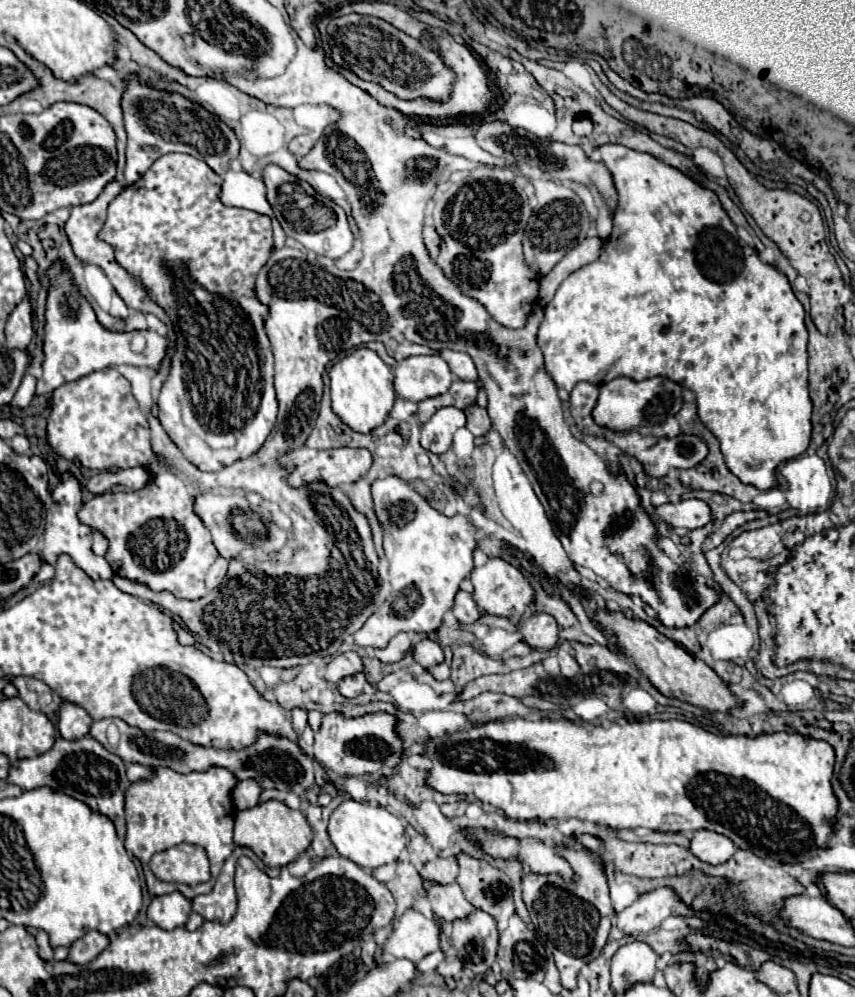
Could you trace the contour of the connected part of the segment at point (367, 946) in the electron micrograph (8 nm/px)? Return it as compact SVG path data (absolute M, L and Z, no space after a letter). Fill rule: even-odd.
M369 940L363 944L361 948L361 959L369 967L375 966L374 955L377 949L377 944L374 940Z

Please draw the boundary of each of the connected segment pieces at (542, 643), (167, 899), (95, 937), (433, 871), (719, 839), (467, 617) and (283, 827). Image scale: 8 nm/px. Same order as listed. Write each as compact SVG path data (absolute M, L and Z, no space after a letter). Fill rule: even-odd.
M533 614L517 624L519 624L519 632L523 634L525 642L535 650L541 648L547 652L547 650L555 648L559 642L557 622L549 614Z
M181 892L155 896L147 908L149 920L153 920L163 930L185 926L189 914L191 914L191 900L187 900Z
M91 930L69 946L69 958L67 960L73 964L79 964L79 966L85 966L95 956L99 956L99 952L103 952L103 948L107 948L107 944L109 944L107 936Z
M437 858L433 862L427 862L421 870L421 876L429 882L437 884L451 884L457 880L457 858Z
M699 830L691 838L691 852L707 864L723 864L735 854L735 844L717 832Z
M459 592L459 596L455 596L455 606L453 606L453 614L457 616L457 620L461 622L461 624L473 624L475 620L479 620L481 618L481 610L479 610L479 606L475 604L475 600L473 600L473 596L471 594L467 594L467 592Z
M269 800L235 816L235 844L251 848L269 868L283 868L295 862L311 846L313 832L301 810L291 810L281 802Z

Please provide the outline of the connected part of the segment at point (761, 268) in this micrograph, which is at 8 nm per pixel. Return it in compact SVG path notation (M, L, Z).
M603 144L599 148L603 162L613 174L615 188L619 194L619 204L613 216L613 234L605 242L603 254L583 266L581 270L567 276L561 286L555 292L555 298L545 306L545 318L537 332L537 344L543 350L545 356L545 368L559 386L559 397L561 401L569 400L569 393L577 382L591 382L595 386L605 384L617 376L629 376L633 380L645 380L653 376L665 376L669 380L675 380L683 384L685 388L693 390L697 394L697 408L699 418L711 428L711 432L721 442L721 452L725 456L725 464L743 484L751 484L759 490L769 490L779 486L777 482L777 466L789 458L795 458L803 454L811 442L811 410L813 402L809 398L809 372L807 372L807 328L805 328L805 310L803 304L795 298L791 284L783 272L777 268L765 264L759 260L755 248L745 244L739 234L737 226L731 222L727 212L723 210L719 198L715 192L695 184L691 178L681 174L677 168L671 168L663 164L661 160L653 158L651 154L631 150L621 144Z

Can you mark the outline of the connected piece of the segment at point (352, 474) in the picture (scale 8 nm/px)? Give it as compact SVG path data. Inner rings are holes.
M333 448L321 450L315 458L295 466L289 480L291 486L307 484L307 480L323 480L331 486L343 486L363 478L373 464L373 456L365 448Z

